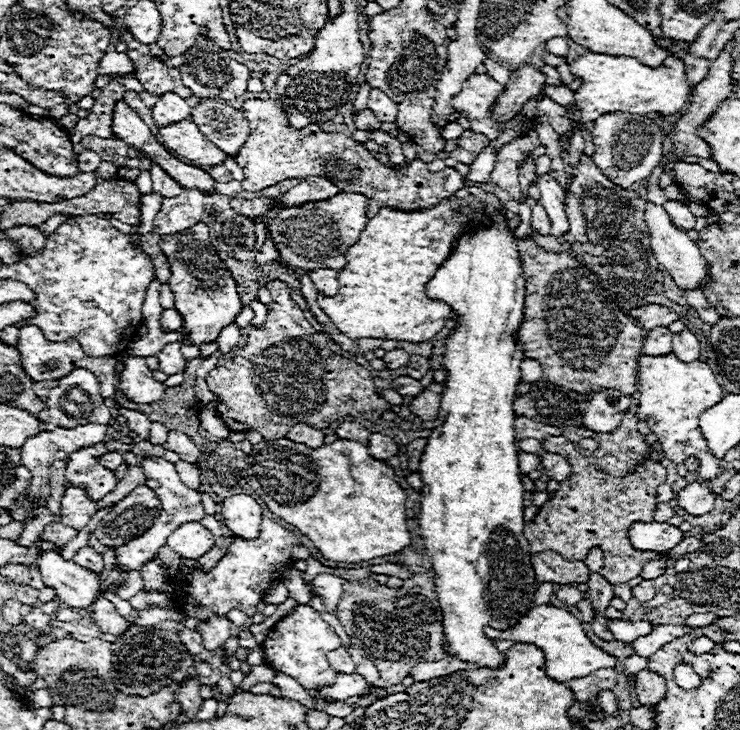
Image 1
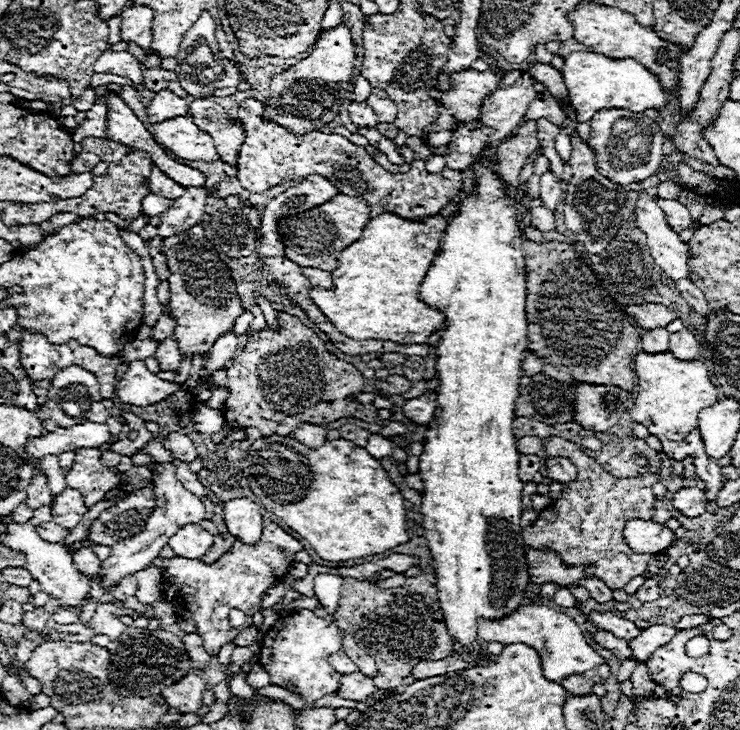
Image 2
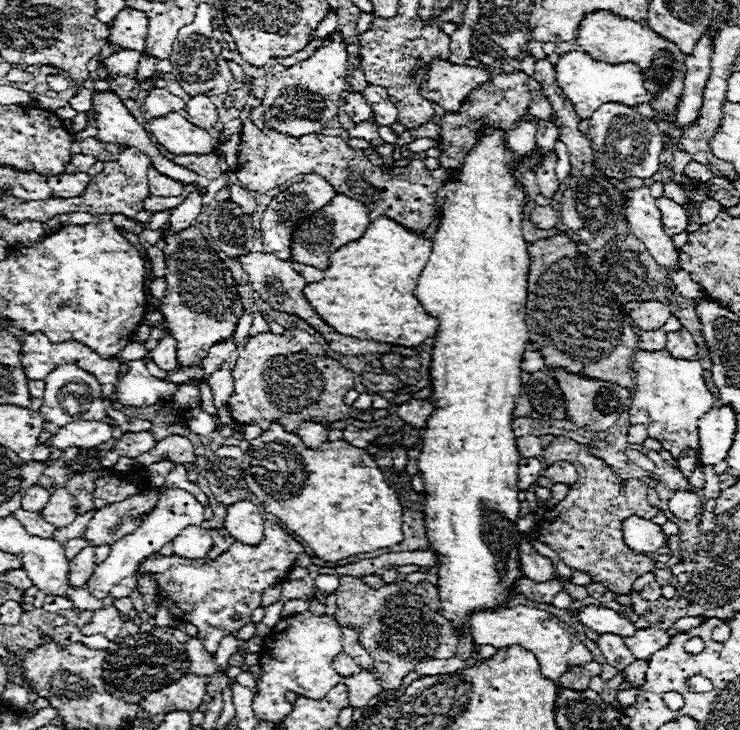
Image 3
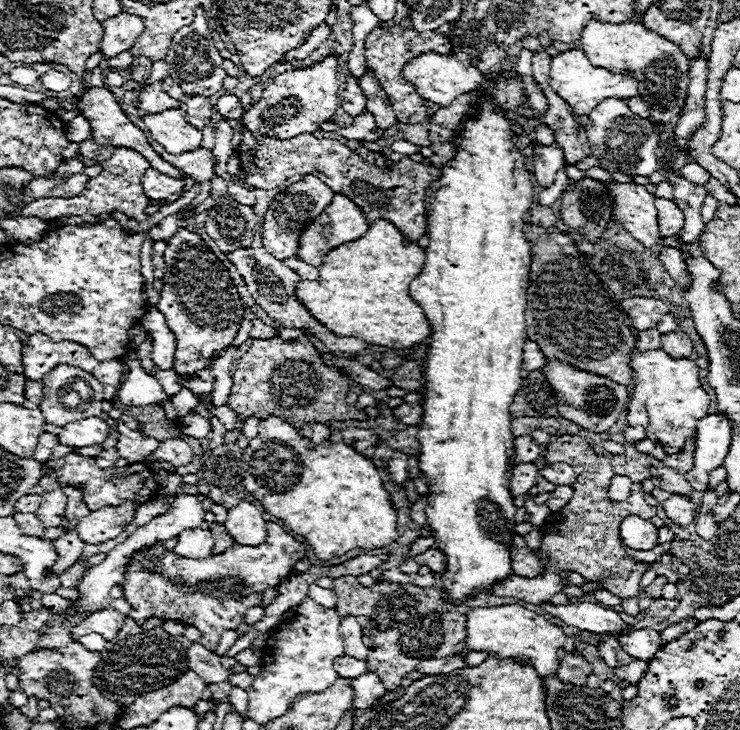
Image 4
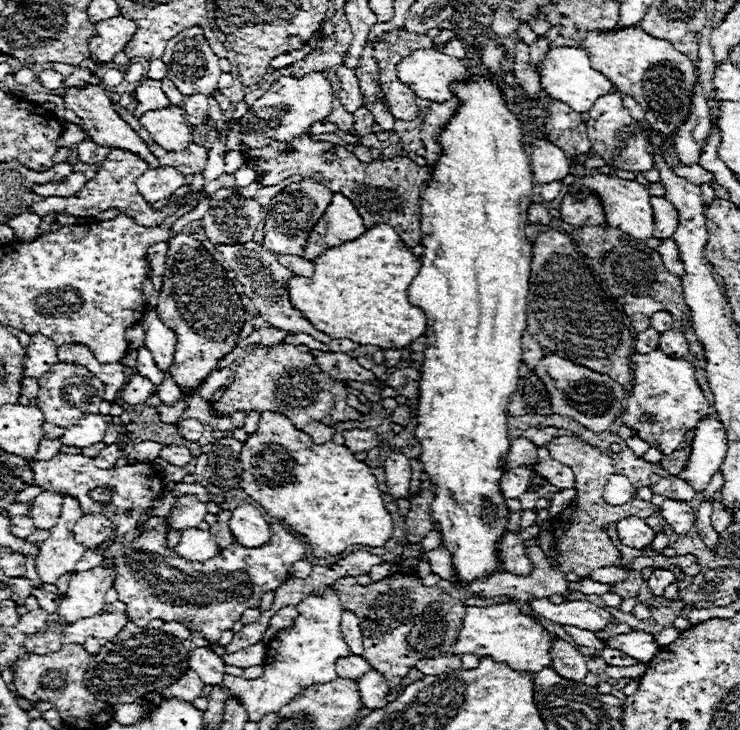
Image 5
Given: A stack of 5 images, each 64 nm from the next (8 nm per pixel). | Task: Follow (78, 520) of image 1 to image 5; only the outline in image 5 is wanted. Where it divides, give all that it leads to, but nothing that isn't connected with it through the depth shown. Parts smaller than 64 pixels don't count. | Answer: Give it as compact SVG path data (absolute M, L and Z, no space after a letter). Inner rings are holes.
M42 492L40 496L36 496L32 500L32 506L28 512L34 526L40 530L50 530L50 526L54 526L54 522L58 520L62 502L64 502L64 498L54 492Z

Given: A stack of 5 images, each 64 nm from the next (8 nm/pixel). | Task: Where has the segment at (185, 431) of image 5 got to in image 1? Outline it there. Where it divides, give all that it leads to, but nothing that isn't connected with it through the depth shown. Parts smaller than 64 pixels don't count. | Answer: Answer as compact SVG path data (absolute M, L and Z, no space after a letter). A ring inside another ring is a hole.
M200 406L198 410L200 410L198 418L200 418L200 428L202 428L202 430L206 430L208 434L212 434L212 436L216 436L216 438L222 438L222 440L230 436L230 430L228 430L226 424L222 422L222 418L216 414L216 410L208 410L208 408L204 408L204 406Z

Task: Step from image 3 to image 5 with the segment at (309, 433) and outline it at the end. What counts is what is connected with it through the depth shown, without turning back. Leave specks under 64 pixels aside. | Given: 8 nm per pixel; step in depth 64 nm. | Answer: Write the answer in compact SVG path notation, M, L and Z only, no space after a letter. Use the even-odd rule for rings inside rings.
M312 422L312 424L308 424L308 426L304 428L304 432L310 434L310 438L312 438L314 442L318 442L318 444L322 444L322 442L330 442L332 436L336 434L334 428L330 428L330 426L322 424L322 422Z

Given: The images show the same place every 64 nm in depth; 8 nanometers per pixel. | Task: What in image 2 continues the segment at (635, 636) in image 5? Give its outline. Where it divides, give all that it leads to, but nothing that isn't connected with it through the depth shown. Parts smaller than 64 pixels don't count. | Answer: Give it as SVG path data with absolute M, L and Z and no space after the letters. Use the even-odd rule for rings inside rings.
M650 626L646 630L642 630L638 634L638 638L628 640L628 646L632 648L632 654L636 660L646 662L650 658L650 654L654 654L654 650L658 650L660 646L664 646L666 642L670 642L670 638L674 638L678 630L672 626Z

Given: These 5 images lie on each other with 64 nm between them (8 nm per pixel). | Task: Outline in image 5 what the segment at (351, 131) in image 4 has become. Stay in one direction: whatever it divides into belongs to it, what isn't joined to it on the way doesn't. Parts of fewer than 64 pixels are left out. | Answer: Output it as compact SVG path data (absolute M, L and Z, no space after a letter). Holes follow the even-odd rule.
M356 110L354 112L354 132L364 132L364 134L370 134L372 132L372 122L374 122L374 116L370 114L370 110Z

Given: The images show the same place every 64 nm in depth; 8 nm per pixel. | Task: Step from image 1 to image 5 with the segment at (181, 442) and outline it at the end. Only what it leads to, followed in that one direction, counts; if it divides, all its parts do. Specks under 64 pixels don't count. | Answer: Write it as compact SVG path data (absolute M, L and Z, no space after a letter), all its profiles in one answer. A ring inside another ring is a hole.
M164 446L160 458L164 458L172 466L184 466L192 460L192 454L186 446Z

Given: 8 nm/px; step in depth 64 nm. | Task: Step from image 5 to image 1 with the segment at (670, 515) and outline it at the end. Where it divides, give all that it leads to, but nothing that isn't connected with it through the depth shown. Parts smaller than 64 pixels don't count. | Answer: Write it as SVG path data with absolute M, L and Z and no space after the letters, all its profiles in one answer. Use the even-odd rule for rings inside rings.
M698 482L688 484L686 488L682 488L676 494L678 506L684 508L690 516L708 514L714 508L714 500L716 500L716 494L708 488L704 488L702 484L698 484Z

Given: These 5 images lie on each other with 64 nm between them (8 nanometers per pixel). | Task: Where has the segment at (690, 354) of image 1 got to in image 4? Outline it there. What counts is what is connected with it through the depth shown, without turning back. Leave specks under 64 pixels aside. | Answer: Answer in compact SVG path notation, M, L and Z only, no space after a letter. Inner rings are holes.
M674 330L662 334L662 350L672 358L688 358L692 354L692 340L682 330Z

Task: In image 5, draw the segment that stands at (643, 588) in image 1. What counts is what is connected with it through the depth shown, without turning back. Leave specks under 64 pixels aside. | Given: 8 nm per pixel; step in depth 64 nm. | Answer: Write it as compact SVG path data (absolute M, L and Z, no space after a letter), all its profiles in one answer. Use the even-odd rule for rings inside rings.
M656 568L656 570L652 572L650 580L648 580L648 588L650 588L650 592L652 592L654 596L662 596L664 588L666 588L666 586L670 586L670 584L674 584L674 582L676 582L676 578L672 576L672 572L670 572L670 570Z

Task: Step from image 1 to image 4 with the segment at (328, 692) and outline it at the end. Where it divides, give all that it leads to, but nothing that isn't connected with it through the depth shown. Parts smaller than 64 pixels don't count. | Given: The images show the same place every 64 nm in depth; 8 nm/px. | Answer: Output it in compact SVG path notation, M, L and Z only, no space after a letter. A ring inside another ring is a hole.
M366 672L358 678L352 678L350 682L354 682L354 708L358 710L372 708L374 702L388 692L374 672Z

